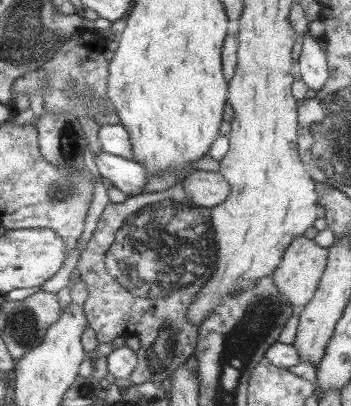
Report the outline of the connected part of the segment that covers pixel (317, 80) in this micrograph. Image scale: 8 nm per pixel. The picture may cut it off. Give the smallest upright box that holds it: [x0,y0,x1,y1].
[296,33,328,92]

